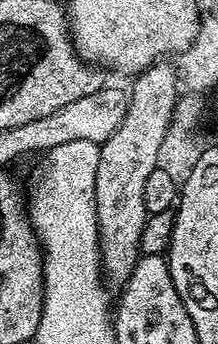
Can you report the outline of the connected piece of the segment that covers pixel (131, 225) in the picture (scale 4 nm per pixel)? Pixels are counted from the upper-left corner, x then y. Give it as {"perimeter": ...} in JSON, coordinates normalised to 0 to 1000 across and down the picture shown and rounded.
{"perimeter":[[[725,183],[624,215],[606,227],[610,262],[587,262],[592,308],[564,334],[564,358],[500,401],[463,413],[454,439],[454,485],[436,497],[436,567],[445,570],[445,660],[463,672],[463,776],[477,802],[569,831],[573,814],[601,799],[628,750],[651,744],[647,686],[670,613],[656,602],[656,544],[693,512],[693,497],[725,491],[716,451],[743,424],[748,398],[766,392],[775,360],[803,346],[794,328],[812,317],[821,256],[807,241],[812,201],[775,183]]]}

